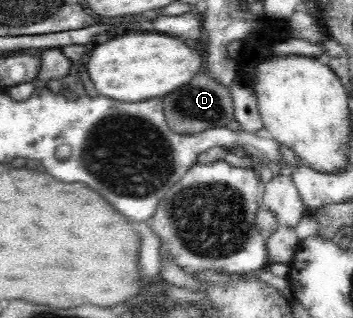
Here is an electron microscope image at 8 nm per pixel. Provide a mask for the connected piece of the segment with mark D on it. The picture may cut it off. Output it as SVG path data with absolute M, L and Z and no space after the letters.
M198 71L186 85L174 89L164 97L165 122L170 131L180 135L196 135L213 127L226 127L234 116L234 104L227 87L214 80L208 73Z

